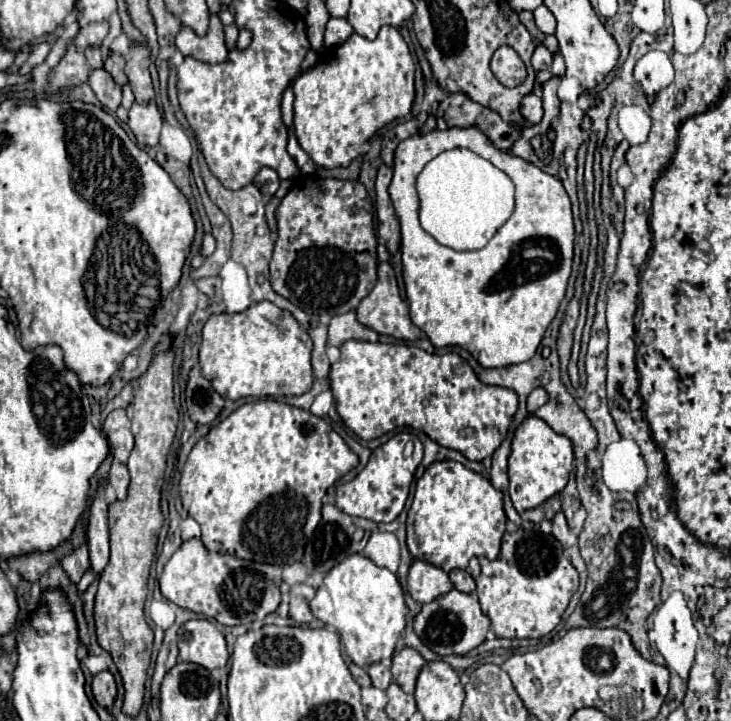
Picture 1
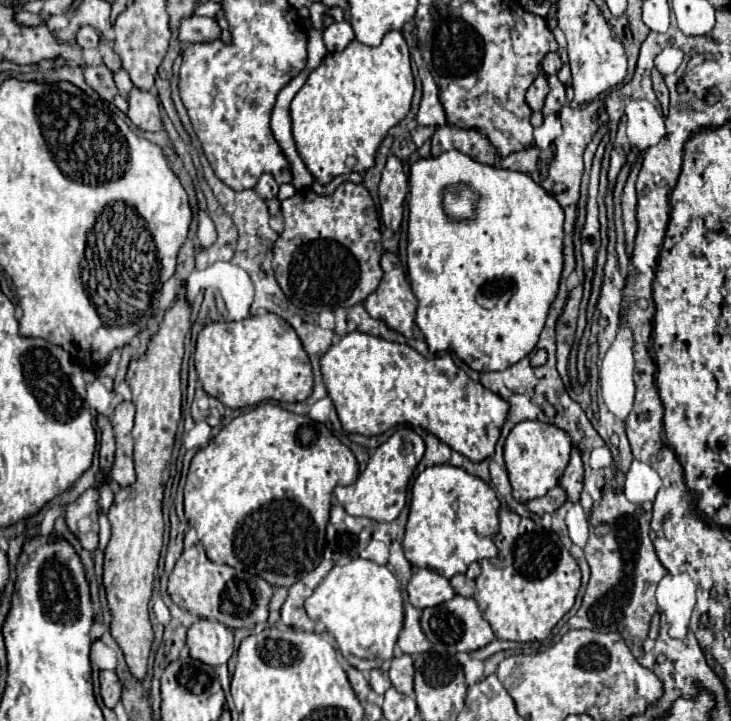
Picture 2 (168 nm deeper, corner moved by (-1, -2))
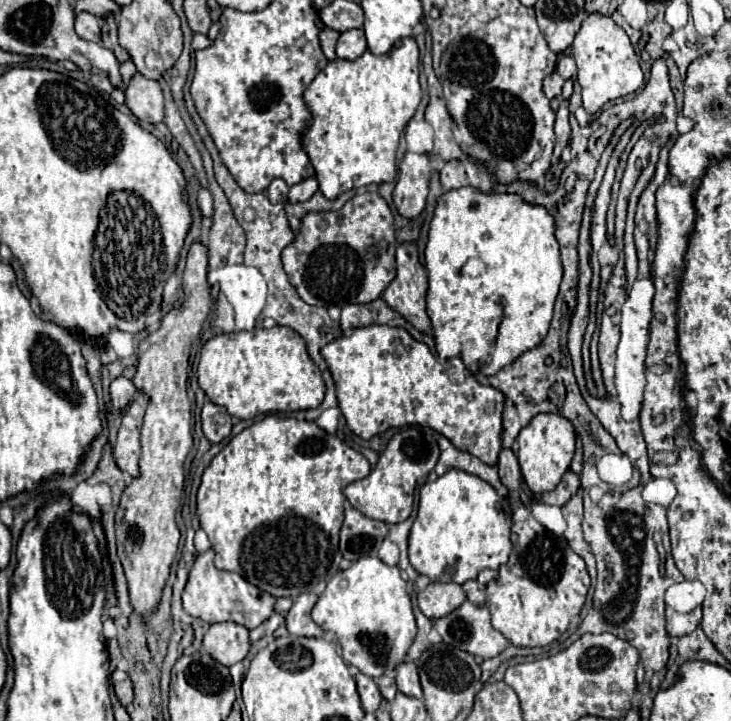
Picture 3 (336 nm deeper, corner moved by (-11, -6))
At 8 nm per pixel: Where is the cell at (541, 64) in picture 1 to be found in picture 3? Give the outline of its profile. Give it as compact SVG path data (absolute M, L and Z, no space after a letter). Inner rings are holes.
M561 55L557 59L557 73L563 79L569 79L569 77L575 77L577 75L577 65L575 65L575 61L573 61L571 55Z

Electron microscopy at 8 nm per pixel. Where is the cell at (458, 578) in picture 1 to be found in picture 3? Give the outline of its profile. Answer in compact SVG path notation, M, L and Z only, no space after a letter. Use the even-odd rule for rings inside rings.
M467 581L463 583L463 589L465 589L465 595L471 603L475 605L483 605L485 603L485 587L477 581Z

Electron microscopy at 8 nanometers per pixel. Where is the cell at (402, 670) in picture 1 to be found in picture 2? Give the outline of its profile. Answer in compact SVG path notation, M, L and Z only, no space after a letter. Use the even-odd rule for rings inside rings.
M401 655L391 661L389 679L393 687L405 695L413 695L413 659L409 655Z

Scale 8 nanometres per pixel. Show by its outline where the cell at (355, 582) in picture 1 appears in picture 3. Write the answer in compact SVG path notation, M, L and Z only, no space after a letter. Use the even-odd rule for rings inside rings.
M369 555L361 557L327 583L311 617L319 627L337 635L345 663L369 677L381 677L393 671L405 659L417 633L407 583L399 567L389 567L381 559Z

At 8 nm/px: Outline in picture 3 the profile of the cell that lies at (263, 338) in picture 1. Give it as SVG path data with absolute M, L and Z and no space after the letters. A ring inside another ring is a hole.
M255 327L251 331L221 333L211 337L199 357L199 387L215 403L239 419L263 413L293 413L315 409L325 395L325 381L311 361L307 345L291 327Z

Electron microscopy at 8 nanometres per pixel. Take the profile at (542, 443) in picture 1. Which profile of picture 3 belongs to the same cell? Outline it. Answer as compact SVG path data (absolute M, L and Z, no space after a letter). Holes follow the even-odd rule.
M553 413L535 415L531 423L523 427L521 433L517 435L515 455L519 459L519 467L525 483L535 495L555 489L555 485L559 485L559 481L563 479L563 473L571 467L571 459L575 455L573 425L561 415L553 415Z

